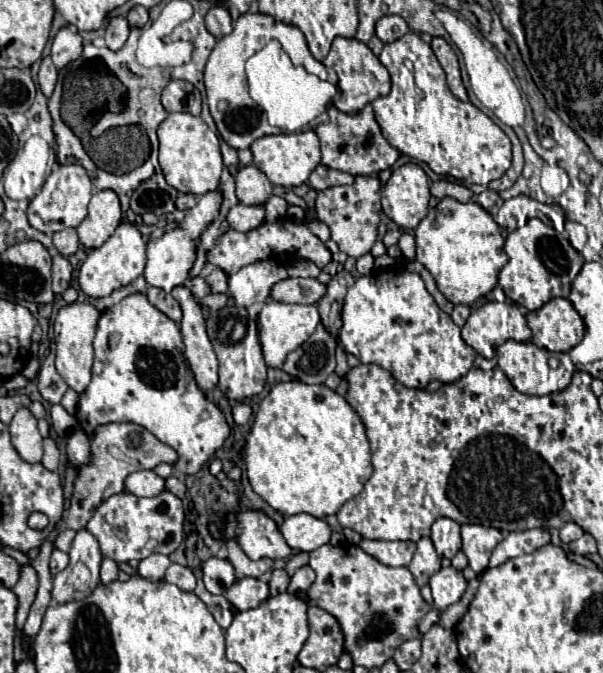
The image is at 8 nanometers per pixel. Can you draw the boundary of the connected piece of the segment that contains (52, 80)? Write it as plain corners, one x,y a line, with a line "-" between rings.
46,56
46,58
42,58
42,66
40,66
40,72
38,72
38,84
40,84
40,90
44,92
46,98
52,96
56,82
58,82
58,70
52,64
50,56

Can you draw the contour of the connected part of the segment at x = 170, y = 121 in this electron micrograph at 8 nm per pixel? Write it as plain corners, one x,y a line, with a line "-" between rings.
168,114
158,126
158,160
166,182
178,192
208,194
218,188
222,174
222,154
216,134
206,126
200,116
192,114

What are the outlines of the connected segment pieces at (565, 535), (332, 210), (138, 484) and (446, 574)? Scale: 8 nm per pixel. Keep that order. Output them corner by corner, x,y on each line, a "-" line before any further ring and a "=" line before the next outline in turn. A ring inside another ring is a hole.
566,524
562,530
560,530
560,540
564,542
564,544
570,544
570,542
574,542
574,540
578,540
580,536
582,536
584,532
582,532
582,528
578,526
578,524
=
358,176
350,186
334,186
318,192
316,216
328,224
332,240
342,252
352,258
360,258
370,252
376,242
378,222
380,222
380,182
376,176
=
140,470
126,478
126,492
132,492
134,496
158,496
166,490
164,478
160,478
152,470
=
448,566
442,568
440,572
436,572
430,578
430,588
432,588
432,596
434,596
434,606
442,612
446,610
450,604
456,604
462,594
466,592
466,580
462,576
460,570

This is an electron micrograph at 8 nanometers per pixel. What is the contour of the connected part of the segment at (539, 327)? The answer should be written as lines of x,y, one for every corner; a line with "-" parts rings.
554,298
540,310
528,312
532,342
548,352
568,352
584,336
584,322
570,300

